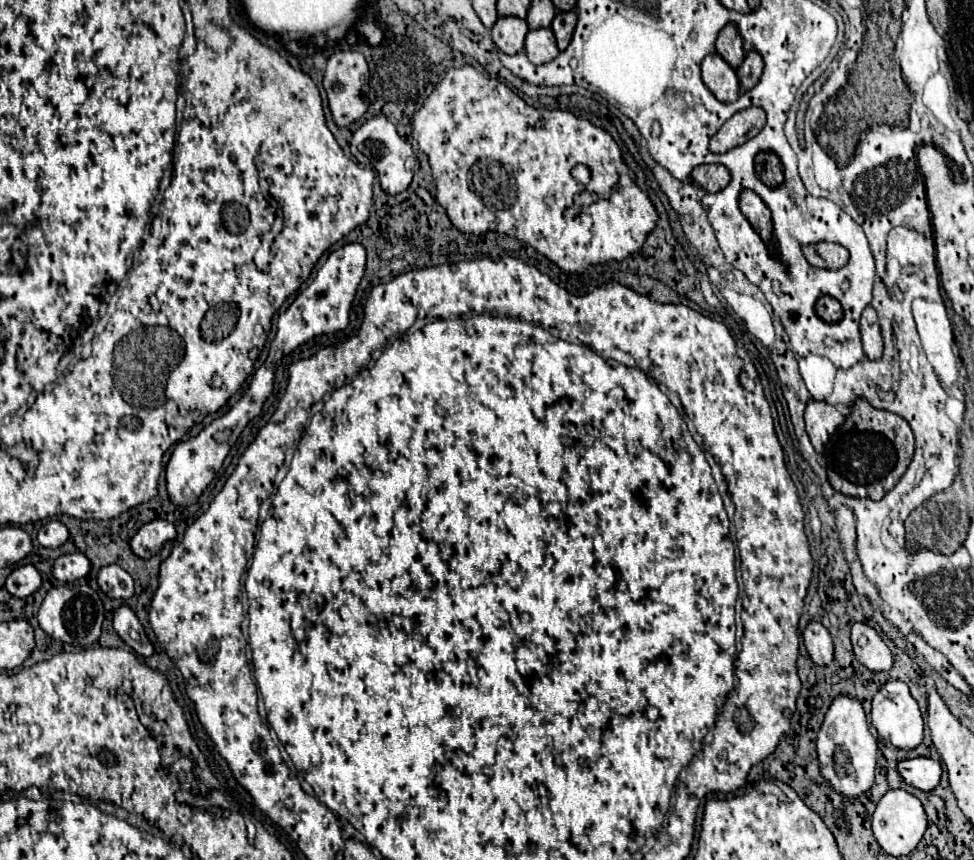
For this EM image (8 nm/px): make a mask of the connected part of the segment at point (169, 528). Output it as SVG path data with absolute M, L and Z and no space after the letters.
M151 520L147 524L143 524L137 534L131 538L131 548L137 556L141 556L143 560L151 558L153 554L157 554L161 550L161 546L169 540L173 540L177 536L175 526L167 520Z

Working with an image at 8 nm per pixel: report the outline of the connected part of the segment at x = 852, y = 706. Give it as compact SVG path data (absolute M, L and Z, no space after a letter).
M837 696L829 706L825 720L817 736L817 760L821 776L829 786L843 794L845 798L857 798L865 794L875 782L875 762L877 762L877 740L869 732L869 724L859 700L849 696Z

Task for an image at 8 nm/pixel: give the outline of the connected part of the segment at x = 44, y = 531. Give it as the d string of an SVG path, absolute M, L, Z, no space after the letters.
M51 520L47 524L41 526L39 534L37 534L37 540L41 546L47 546L47 548L59 548L61 544L65 544L69 538L69 530L63 522L59 520Z

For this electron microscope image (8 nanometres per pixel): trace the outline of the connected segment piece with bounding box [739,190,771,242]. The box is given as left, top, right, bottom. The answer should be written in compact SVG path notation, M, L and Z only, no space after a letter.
M743 190L739 194L739 206L741 206L741 212L747 216L747 220L759 230L761 238L765 242L769 242L769 238L771 238L771 214L769 214L767 206L763 204L763 200L755 192Z

